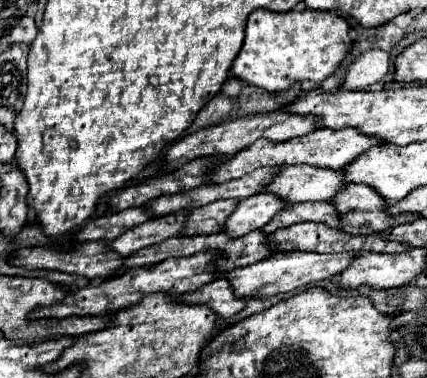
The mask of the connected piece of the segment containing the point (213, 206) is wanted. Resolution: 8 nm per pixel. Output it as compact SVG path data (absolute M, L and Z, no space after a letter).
M226 199L226 201L216 201L216 203L210 203L208 207L190 211L184 235L210 235L210 233L222 231L228 215L232 215L236 205L238 203L234 199Z

